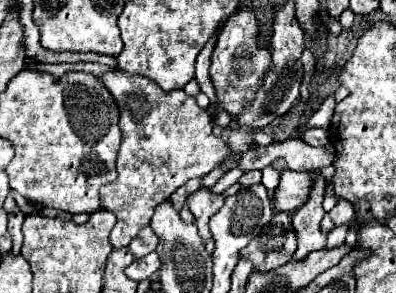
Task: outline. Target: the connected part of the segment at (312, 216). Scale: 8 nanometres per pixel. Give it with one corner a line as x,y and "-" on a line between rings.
315,171
315,183
313,183
313,189
311,189
311,197
309,201
297,209
293,213
293,229
297,233
297,251
295,251
295,259
303,259
307,257
311,251
317,251
317,249
325,249
327,245
327,235
321,231
321,219
325,215
323,207
321,207
321,201
323,201
323,183
325,179
319,175
319,171

